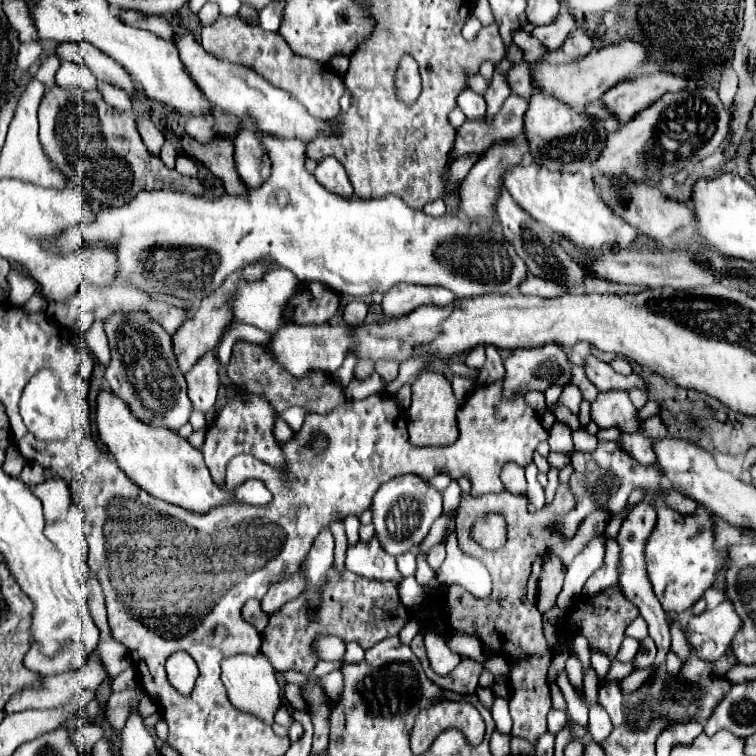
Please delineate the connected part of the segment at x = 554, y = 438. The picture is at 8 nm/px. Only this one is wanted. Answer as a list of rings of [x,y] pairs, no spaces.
[[[556,420],[548,430],[548,444],[554,452],[570,452],[572,446],[572,428],[566,422]]]

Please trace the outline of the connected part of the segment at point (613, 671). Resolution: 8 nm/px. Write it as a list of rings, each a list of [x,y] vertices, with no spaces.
[[[614,660],[612,666],[610,666],[610,672],[608,672],[606,680],[622,680],[622,678],[630,676],[632,672],[634,672],[634,660],[626,662],[626,664],[620,664],[620,660]]]

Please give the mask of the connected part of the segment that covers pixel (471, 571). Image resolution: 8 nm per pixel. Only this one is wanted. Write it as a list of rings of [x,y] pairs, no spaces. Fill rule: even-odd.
[[[452,528],[446,536],[446,560],[438,570],[438,582],[442,584],[462,584],[474,596],[488,596],[492,590],[492,580],[488,570],[474,558],[464,556],[456,544],[456,530]]]

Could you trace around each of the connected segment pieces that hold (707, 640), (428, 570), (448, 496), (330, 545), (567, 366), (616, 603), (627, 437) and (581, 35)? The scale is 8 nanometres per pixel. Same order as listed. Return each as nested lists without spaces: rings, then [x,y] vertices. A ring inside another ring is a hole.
[[[724,600],[714,610],[692,616],[686,638],[702,660],[718,660],[728,648],[736,632],[740,632],[740,616],[730,600]]]
[[[418,552],[416,556],[417,569],[415,578],[416,581],[421,585],[425,586],[432,578],[435,577],[435,572],[427,563],[427,554]]]
[[[452,480],[450,486],[442,492],[442,496],[444,496],[444,512],[456,514],[456,508],[458,508],[458,502],[460,502],[460,486],[458,486],[458,480]]]
[[[324,526],[312,542],[312,548],[302,564],[308,576],[308,588],[320,586],[326,580],[326,570],[334,562],[334,536],[328,526]]]
[[[546,344],[536,348],[518,348],[514,350],[506,360],[506,374],[504,374],[504,390],[506,392],[530,392],[530,390],[546,390],[552,384],[566,386],[572,380],[572,362],[568,360],[568,354],[558,344]]]
[[[612,586],[612,588],[606,588],[602,594],[588,596],[584,600],[580,600],[580,604],[570,608],[568,610],[568,626],[574,626],[574,636],[576,634],[584,634],[584,638],[590,644],[590,648],[600,650],[610,660],[614,660],[618,650],[620,650],[620,644],[624,640],[624,628],[636,616],[638,616],[638,608],[630,600],[626,600],[626,596],[622,594],[620,586]]]
[[[622,434],[620,440],[624,450],[628,450],[640,464],[656,464],[656,456],[650,450],[650,444],[646,440],[646,436],[638,436],[638,434]]]
[[[576,28],[570,32],[570,36],[566,38],[566,42],[562,44],[562,50],[566,56],[570,58],[578,58],[578,56],[584,56],[588,54],[592,48],[592,36],[588,34],[586,28]]]

